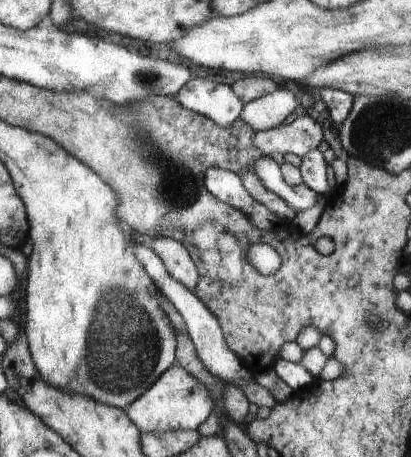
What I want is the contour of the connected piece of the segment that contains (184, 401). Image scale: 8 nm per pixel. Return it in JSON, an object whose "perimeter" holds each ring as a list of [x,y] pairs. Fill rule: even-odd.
{"perimeter":[[[176,363],[125,410],[142,432],[155,432],[155,430],[167,432],[177,428],[193,430],[213,412],[213,398],[211,392],[207,394],[207,386],[203,382],[199,382],[190,371]]]}

